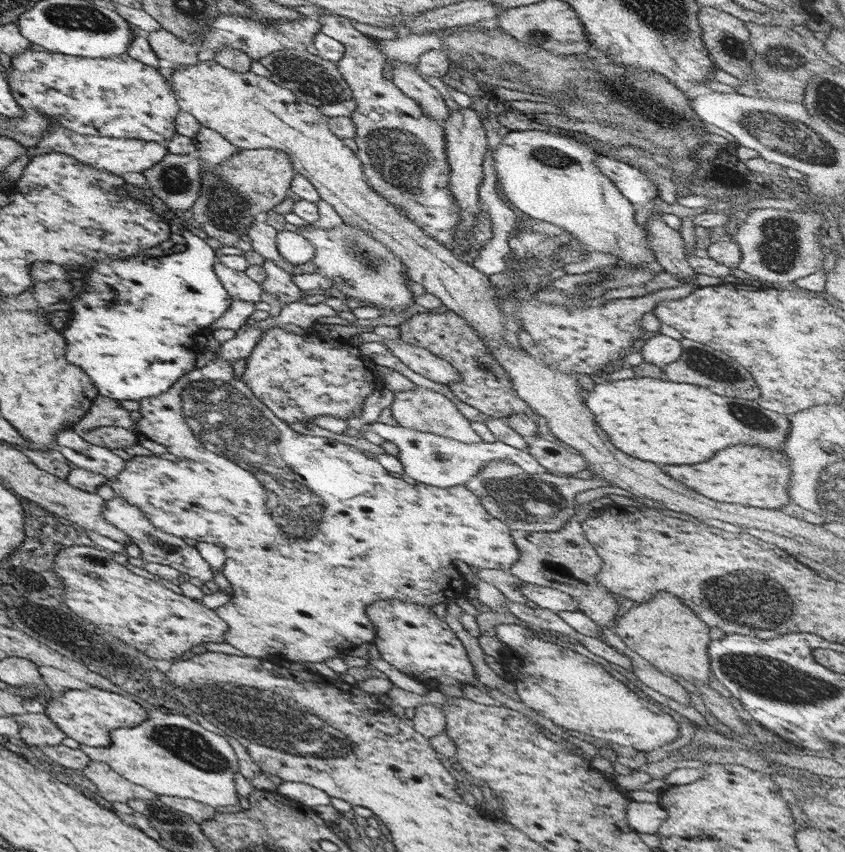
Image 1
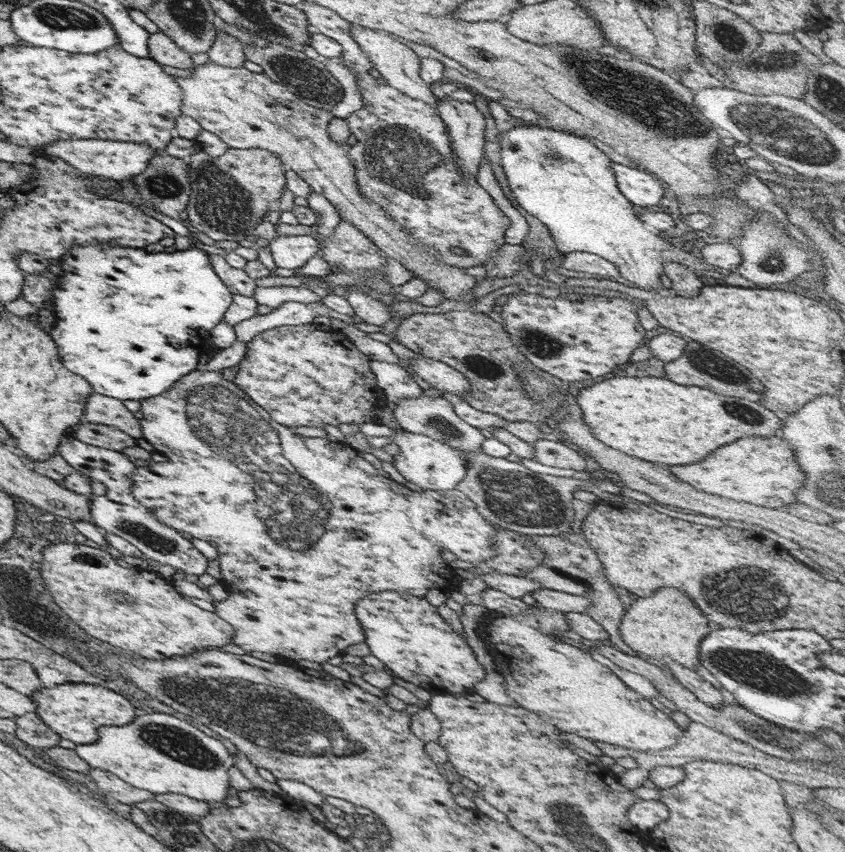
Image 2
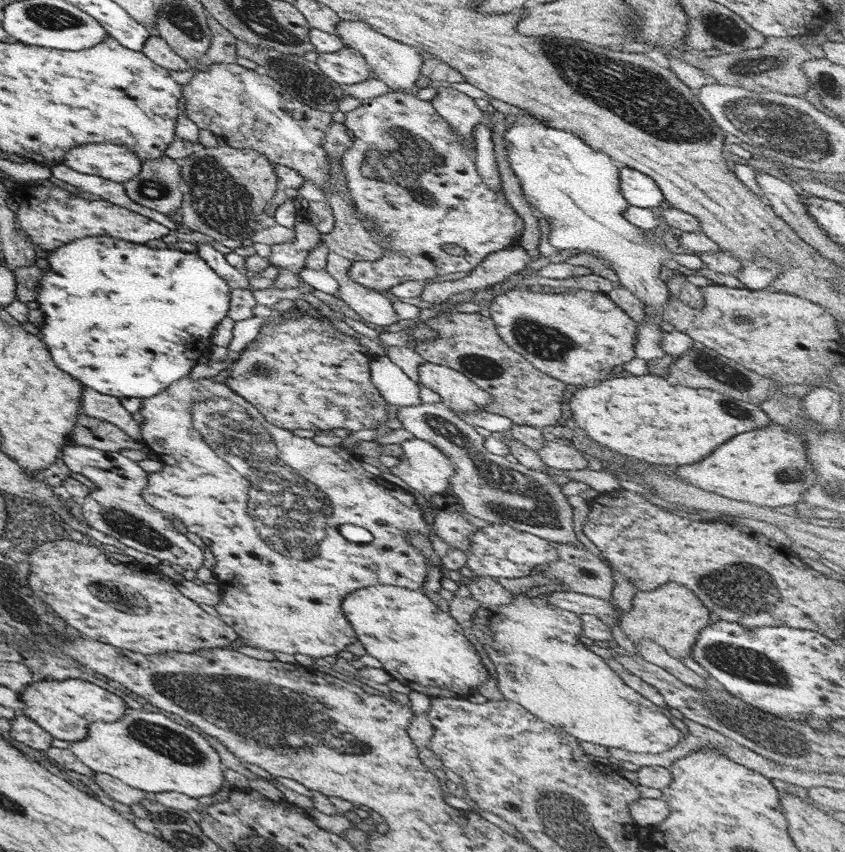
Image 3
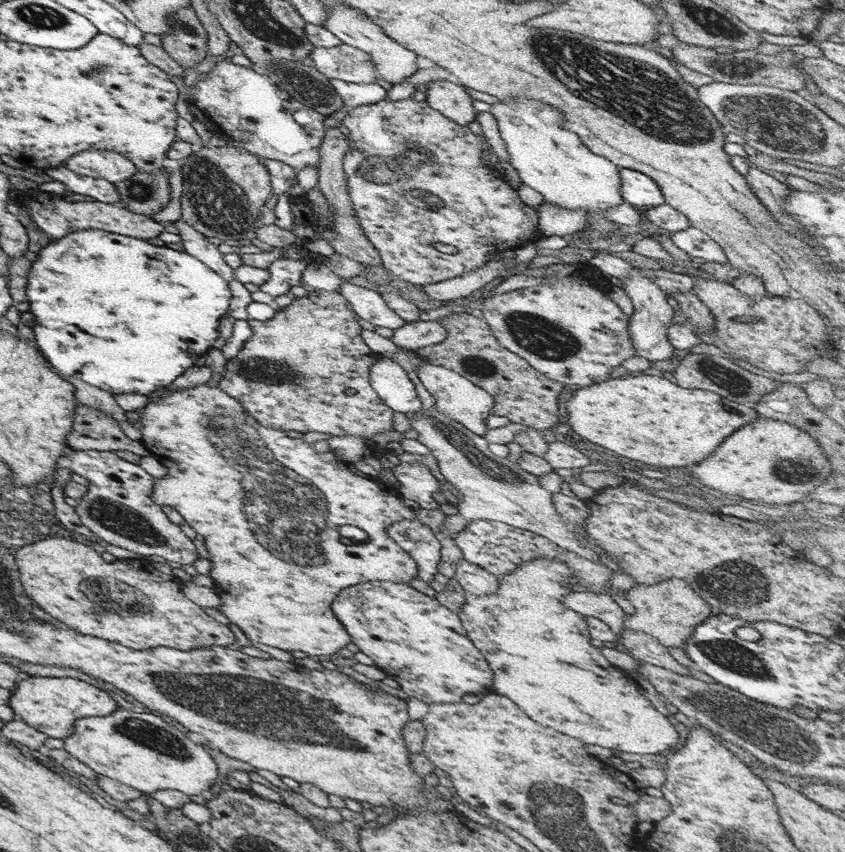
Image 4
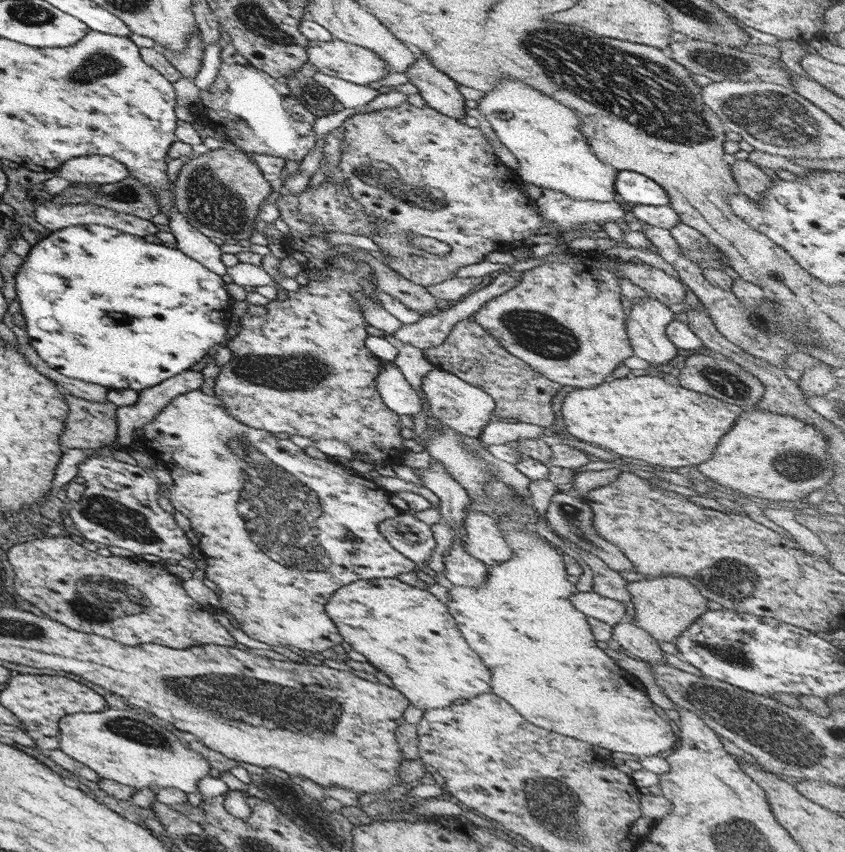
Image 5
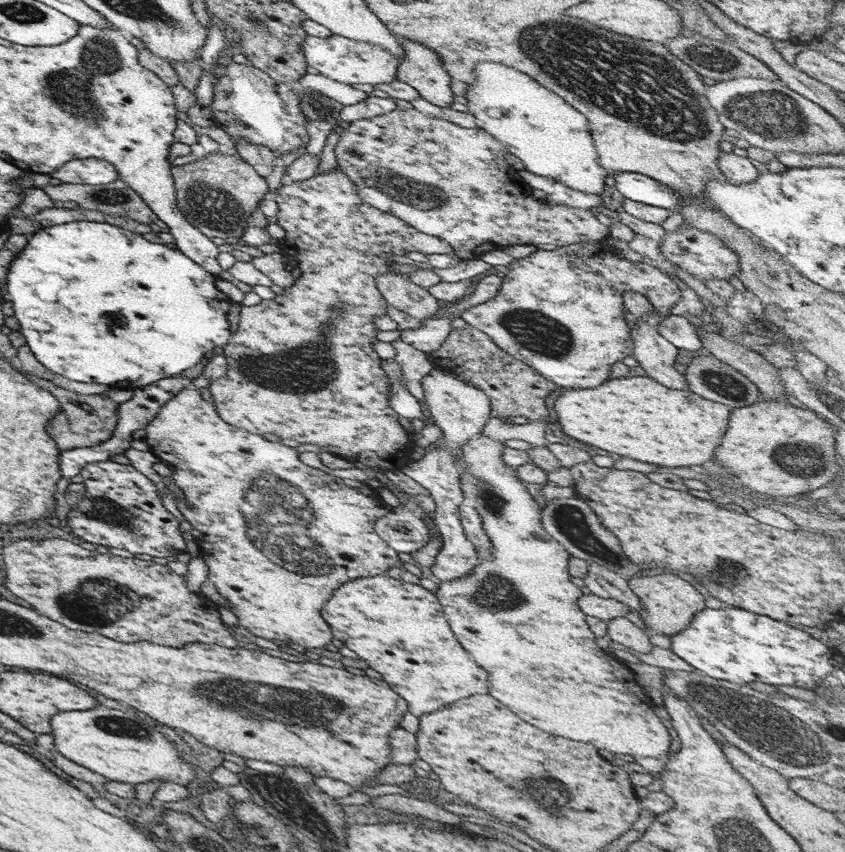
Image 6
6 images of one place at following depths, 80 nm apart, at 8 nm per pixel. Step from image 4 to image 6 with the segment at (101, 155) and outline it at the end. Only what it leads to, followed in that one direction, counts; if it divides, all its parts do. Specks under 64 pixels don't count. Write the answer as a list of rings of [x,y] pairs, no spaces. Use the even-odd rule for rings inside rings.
[[[100,158],[73,159],[65,162],[50,178],[57,178],[61,183],[90,184],[97,186],[109,184],[118,179],[116,168]]]

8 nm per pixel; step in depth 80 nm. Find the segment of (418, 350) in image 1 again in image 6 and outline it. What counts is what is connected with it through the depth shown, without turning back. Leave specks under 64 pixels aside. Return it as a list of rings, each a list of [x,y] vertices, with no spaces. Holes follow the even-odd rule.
[[[431,371],[421,379],[421,389],[429,416],[434,420],[434,425],[440,428],[442,440],[445,442],[464,443],[481,433],[483,425],[491,416],[491,406],[487,396],[481,390],[472,388],[463,381],[457,381],[450,374]]]

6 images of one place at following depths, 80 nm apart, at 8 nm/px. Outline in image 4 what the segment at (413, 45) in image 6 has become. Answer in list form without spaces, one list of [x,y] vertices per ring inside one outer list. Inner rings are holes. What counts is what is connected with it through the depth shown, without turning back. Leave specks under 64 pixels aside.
[[[445,80],[427,82],[424,85],[425,99],[429,108],[436,110],[457,126],[467,126],[475,121],[477,113],[471,107],[471,97],[460,85]]]

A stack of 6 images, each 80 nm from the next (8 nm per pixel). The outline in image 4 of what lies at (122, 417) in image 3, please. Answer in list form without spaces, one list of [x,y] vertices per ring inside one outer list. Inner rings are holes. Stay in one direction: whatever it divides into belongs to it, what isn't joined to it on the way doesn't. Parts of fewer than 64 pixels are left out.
[[[63,376],[63,379],[73,385],[73,389],[75,389],[73,390],[73,397],[75,397],[77,404],[107,413],[113,420],[118,422],[120,429],[127,438],[135,441],[140,440],[140,432],[133,427],[131,422],[126,420],[124,412],[117,406],[113,396],[109,392],[99,390],[99,388],[95,388],[95,386],[89,386],[86,382],[73,376]]]

